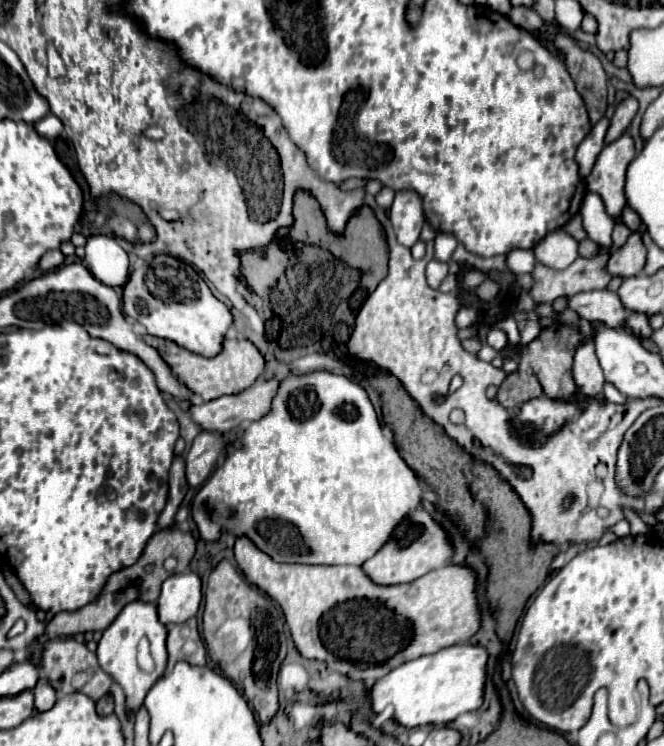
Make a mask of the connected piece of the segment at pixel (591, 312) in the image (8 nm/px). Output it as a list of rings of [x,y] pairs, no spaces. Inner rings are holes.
[[[607,290],[579,292],[569,300],[569,308],[589,322],[603,322],[607,328],[627,330],[627,310],[619,296]]]

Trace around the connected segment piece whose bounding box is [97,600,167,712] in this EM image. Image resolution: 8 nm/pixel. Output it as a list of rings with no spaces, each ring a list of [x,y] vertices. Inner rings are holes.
[[[131,602],[127,604],[119,616],[113,620],[113,624],[103,632],[103,638],[99,640],[97,646],[97,658],[101,668],[115,678],[115,682],[121,684],[121,688],[127,694],[127,710],[135,712],[149,688],[155,684],[155,680],[165,672],[167,664],[167,650],[165,650],[165,638],[167,638],[167,628],[159,622],[157,618],[157,606],[151,602]],[[141,638],[147,638],[151,644],[151,656],[155,660],[155,670],[153,672],[143,672],[137,664],[137,644]]]

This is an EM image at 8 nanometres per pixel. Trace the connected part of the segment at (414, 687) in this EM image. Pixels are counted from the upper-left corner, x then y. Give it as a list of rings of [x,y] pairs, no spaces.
[[[457,644],[435,654],[405,662],[371,688],[371,704],[375,712],[391,706],[395,720],[407,728],[423,724],[449,724],[457,716],[477,710],[483,704],[489,654],[483,646]]]

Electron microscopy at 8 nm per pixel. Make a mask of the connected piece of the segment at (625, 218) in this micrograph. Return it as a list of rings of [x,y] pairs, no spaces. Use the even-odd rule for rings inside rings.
[[[625,206],[625,210],[621,216],[622,222],[631,230],[631,232],[637,232],[639,230],[639,234],[643,234],[645,230],[643,230],[643,226],[641,226],[641,220],[639,220],[639,216],[633,212],[633,210],[629,210],[629,206]]]

